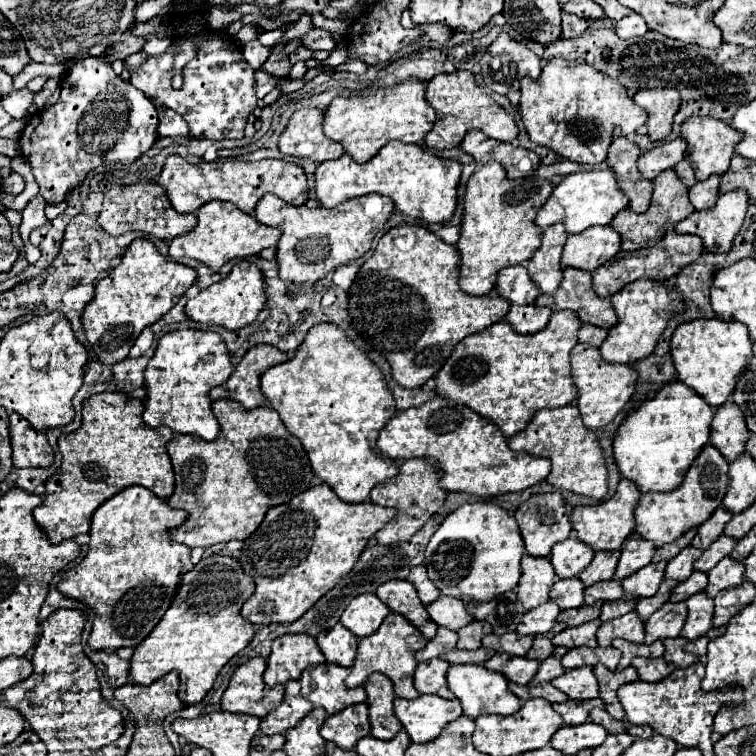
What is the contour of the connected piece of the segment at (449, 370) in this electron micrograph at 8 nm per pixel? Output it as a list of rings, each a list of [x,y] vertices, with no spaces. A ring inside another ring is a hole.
[[[573,310],[553,312],[547,328],[537,334],[517,334],[507,322],[463,338],[435,376],[437,396],[467,404],[495,422],[507,438],[521,432],[541,408],[567,406],[577,398],[569,354],[577,344],[581,320]]]

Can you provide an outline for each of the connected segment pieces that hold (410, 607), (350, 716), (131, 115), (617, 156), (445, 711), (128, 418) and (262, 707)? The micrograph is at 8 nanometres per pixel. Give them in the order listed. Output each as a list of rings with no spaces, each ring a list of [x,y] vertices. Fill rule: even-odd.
[[[391,580],[385,582],[377,588],[377,596],[383,604],[389,606],[391,612],[405,616],[411,624],[415,624],[415,628],[427,638],[431,640],[437,632],[437,624],[433,624],[433,620],[429,620],[429,614],[425,610],[425,606],[419,602],[417,598],[417,590],[413,588],[411,582],[407,580]]]
[[[353,704],[349,708],[329,716],[321,728],[321,736],[325,740],[331,740],[345,750],[355,748],[357,740],[361,740],[369,734],[371,734],[371,726],[369,726],[367,704]]]
[[[101,56],[85,58],[77,62],[63,80],[59,102],[37,112],[27,122],[19,144],[23,156],[33,166],[41,196],[47,204],[59,204],[73,188],[81,186],[87,172],[101,164],[133,164],[141,158],[157,140],[157,124],[157,110],[141,90],[117,76]]]
[[[619,127],[615,128],[613,135],[607,164],[615,170],[619,186],[631,198],[629,208],[635,212],[645,212],[651,204],[653,182],[645,180],[641,172],[637,172],[637,158],[641,156],[641,150],[635,142],[621,136]]]
[[[419,696],[415,700],[395,700],[395,716],[413,742],[435,740],[441,730],[463,714],[461,702],[439,696]]]
[[[95,394],[83,406],[81,428],[59,436],[63,470],[45,482],[43,504],[33,512],[37,524],[45,530],[53,544],[87,534],[93,512],[105,500],[129,486],[145,486],[163,500],[173,494],[175,476],[165,448],[173,438],[173,432],[169,428],[149,428],[141,420],[143,410],[143,400],[129,394]]]
[[[251,658],[239,666],[221,698],[221,708],[233,714],[251,714],[265,718],[285,696],[285,686],[267,686],[263,682],[265,658]]]

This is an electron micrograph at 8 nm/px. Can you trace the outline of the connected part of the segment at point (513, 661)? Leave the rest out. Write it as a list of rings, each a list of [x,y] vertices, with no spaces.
[[[495,654],[493,658],[489,658],[485,662],[485,668],[503,674],[509,682],[527,686],[539,668],[539,662],[529,660],[529,658],[509,656],[509,654]]]

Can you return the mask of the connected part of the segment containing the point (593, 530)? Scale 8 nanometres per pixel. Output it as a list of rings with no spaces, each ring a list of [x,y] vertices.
[[[621,478],[619,486],[617,486],[617,492],[609,500],[593,506],[593,510],[573,510],[571,512],[573,530],[577,532],[579,540],[589,544],[593,550],[621,550],[623,542],[629,538],[629,534],[635,528],[633,510],[637,506],[639,498],[641,498],[639,488],[633,482]]]

